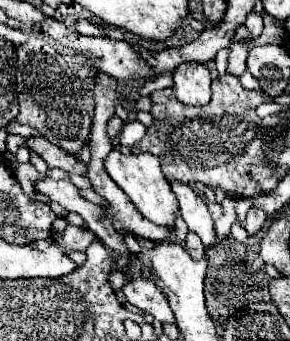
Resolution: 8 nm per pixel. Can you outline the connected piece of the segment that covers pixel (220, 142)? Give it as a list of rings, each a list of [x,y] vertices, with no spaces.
[[[227,74],[213,80],[213,98],[203,108],[181,104],[173,88],[153,92],[151,100],[155,122],[147,128],[143,140],[133,146],[133,154],[155,154],[169,182],[177,180],[189,186],[199,182],[211,190],[223,190],[231,198],[253,198],[263,194],[259,184],[251,178],[251,168],[271,166],[271,160],[261,150],[261,138],[257,138],[257,94],[245,90],[239,78]]]

